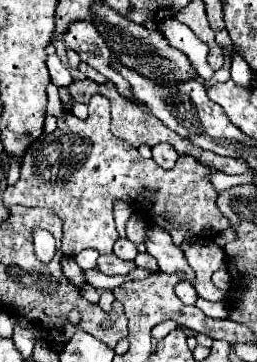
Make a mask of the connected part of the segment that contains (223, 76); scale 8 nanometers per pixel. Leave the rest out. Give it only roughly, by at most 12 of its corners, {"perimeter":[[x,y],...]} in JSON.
{"perimeter":[[225,50],[225,64],[217,70],[211,80],[205,82],[205,88],[217,82],[229,80],[229,54]]}

